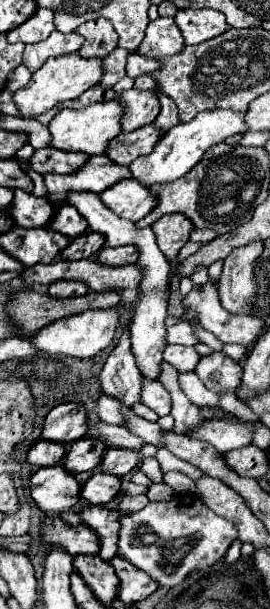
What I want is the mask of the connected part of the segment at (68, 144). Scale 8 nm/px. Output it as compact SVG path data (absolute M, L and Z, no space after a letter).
M117 99L107 103L93 103L85 109L61 109L51 121L49 121L49 133L51 133L51 147L61 151L83 151L87 155L103 155L107 149L109 139L117 137L121 133L121 107Z

